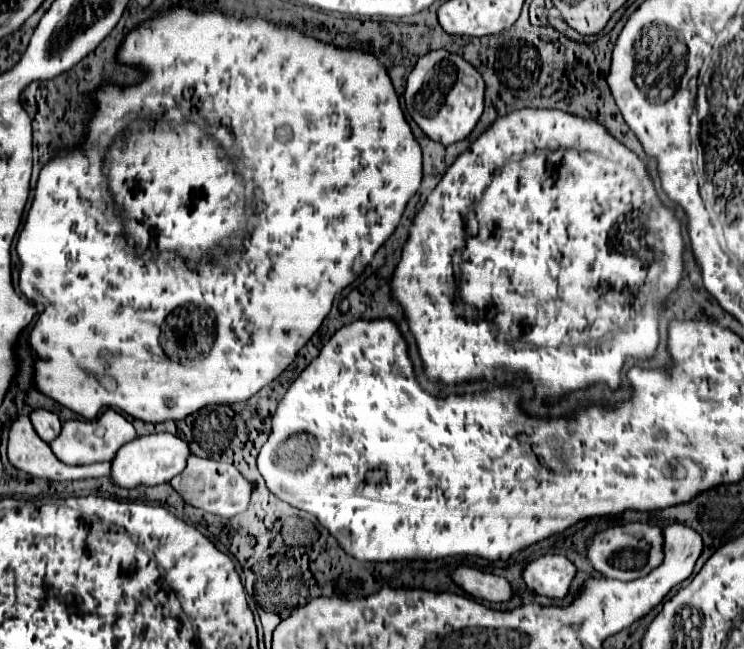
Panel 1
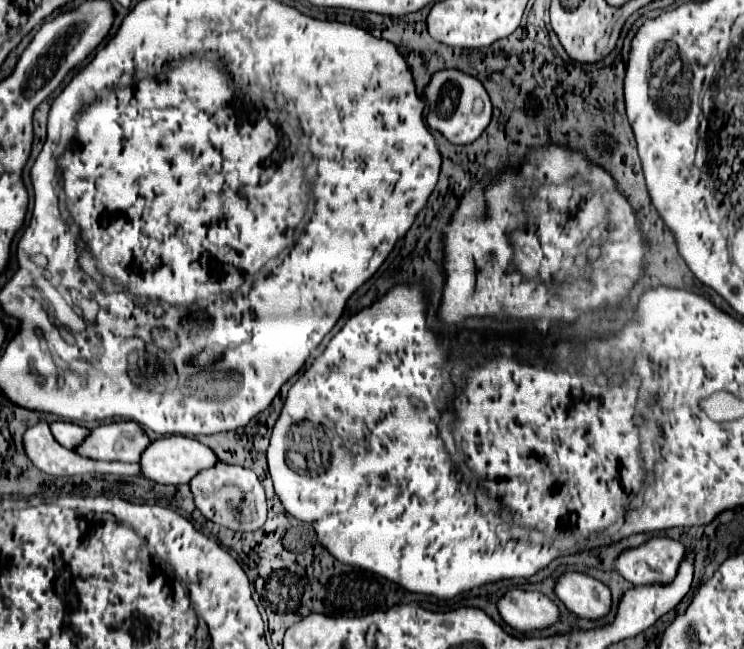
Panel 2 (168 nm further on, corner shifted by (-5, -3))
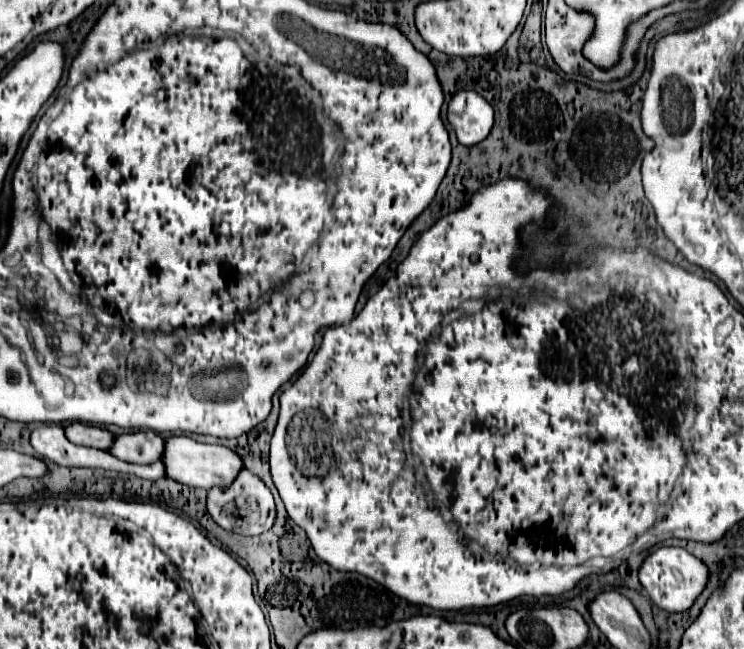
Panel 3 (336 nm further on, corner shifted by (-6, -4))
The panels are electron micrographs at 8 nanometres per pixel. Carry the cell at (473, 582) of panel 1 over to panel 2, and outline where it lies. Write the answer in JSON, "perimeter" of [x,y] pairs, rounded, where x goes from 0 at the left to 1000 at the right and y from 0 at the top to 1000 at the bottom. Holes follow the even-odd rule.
{"perimeter":[[[685,909],[669,924],[669,943],[680,961],[699,974],[728,971],[750,955],[747,931],[726,912]]]}

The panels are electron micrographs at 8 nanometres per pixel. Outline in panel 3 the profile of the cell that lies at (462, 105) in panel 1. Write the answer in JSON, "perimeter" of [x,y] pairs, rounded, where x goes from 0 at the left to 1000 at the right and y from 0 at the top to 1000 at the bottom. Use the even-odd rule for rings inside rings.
{"perimeter":[[[617,140],[603,159],[603,186],[620,223],[641,223],[663,196],[663,165],[638,140]]]}

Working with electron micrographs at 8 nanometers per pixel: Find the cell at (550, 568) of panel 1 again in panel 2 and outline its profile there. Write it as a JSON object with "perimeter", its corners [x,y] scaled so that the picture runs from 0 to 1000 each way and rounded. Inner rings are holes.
{"perimeter":[[[782,881],[753,884],[745,903],[745,915],[766,943],[793,955],[812,949],[823,928],[820,909],[809,897]]]}

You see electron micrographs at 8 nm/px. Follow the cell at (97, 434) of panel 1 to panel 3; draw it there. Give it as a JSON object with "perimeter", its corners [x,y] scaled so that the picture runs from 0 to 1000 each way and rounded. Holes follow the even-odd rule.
{"perimeter":[[[179,664],[157,670],[155,689],[147,692],[149,701],[173,713],[203,713],[219,704],[222,676],[208,664]]]}

